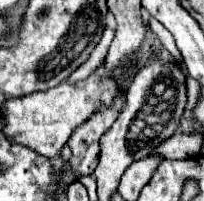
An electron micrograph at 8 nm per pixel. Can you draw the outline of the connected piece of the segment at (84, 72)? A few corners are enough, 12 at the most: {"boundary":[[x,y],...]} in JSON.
{"boundary":[[106,28],[90,58],[66,80],[84,82],[100,64],[114,38],[114,28]]}

